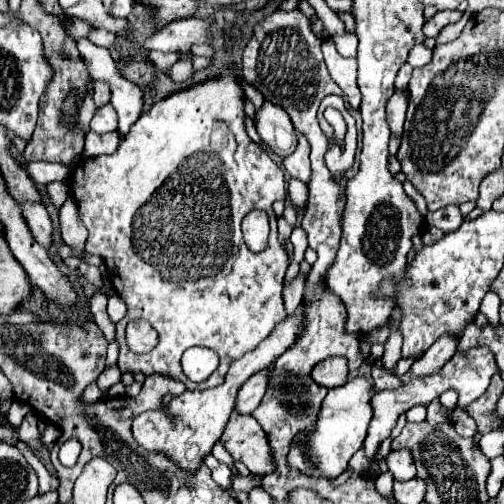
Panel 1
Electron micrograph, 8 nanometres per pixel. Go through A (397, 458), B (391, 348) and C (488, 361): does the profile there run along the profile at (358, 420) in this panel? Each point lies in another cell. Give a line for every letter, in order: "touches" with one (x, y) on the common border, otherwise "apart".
A: apart
B: apart
C: touches (370, 420)

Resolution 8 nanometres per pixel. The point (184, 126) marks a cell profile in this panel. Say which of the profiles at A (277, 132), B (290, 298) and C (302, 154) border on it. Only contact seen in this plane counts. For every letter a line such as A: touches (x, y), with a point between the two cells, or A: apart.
A: touches (268, 152)
B: touches (283, 301)
C: touches (283, 169)

